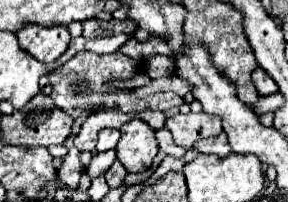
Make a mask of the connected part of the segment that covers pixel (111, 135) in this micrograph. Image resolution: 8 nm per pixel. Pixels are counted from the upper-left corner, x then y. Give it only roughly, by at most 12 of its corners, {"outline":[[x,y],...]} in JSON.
{"outline":[[117,129],[99,133],[97,151],[109,151],[119,141]]}

